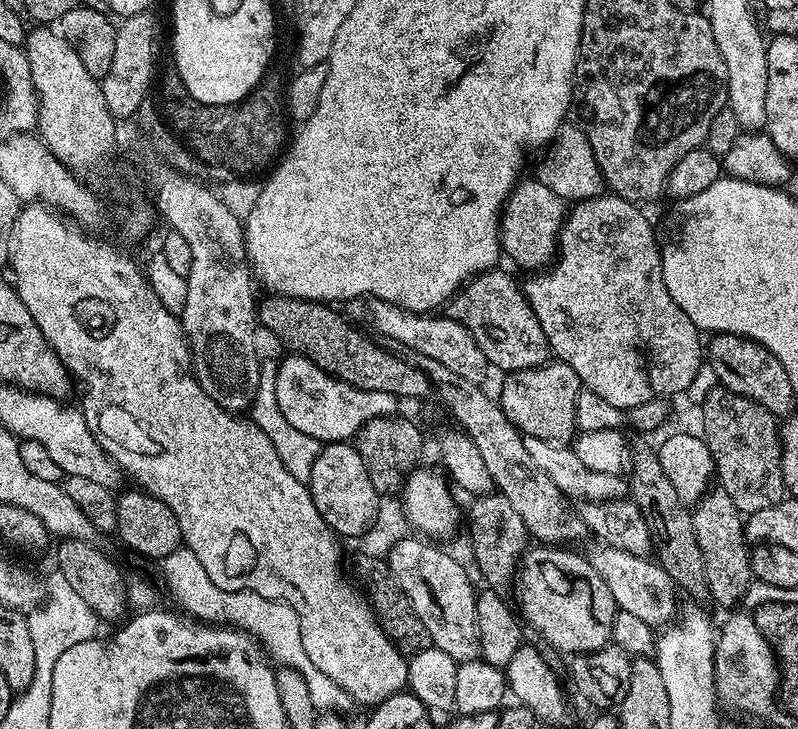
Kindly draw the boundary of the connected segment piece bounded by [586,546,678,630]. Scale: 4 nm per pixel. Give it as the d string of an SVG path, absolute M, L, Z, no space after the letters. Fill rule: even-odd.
M596 547L600 548L587 550L586 557L590 566L594 566L594 570L598 570L602 582L606 582L619 611L642 618L642 622L646 622L653 630L663 629L677 619L676 594L678 594L678 588L672 583L666 570L660 567L655 559L630 554L626 550L617 548Z

